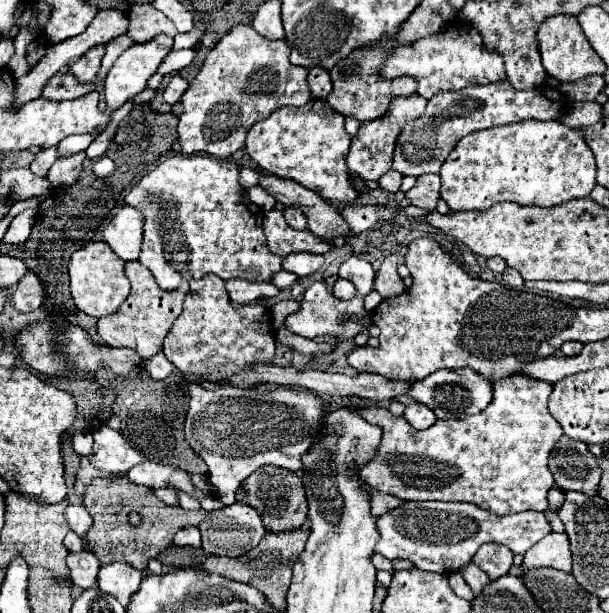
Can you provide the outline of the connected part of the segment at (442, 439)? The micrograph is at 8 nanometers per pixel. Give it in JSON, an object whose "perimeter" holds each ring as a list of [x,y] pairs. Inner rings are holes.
{"perimeter":[[[517,373],[493,383],[493,401],[485,411],[465,419],[453,419],[451,427],[449,421],[437,419],[435,425],[425,431],[413,429],[405,417],[397,417],[389,409],[365,407],[361,409],[361,415],[383,429],[383,441],[379,445],[377,459],[359,469],[359,477],[371,489],[395,495],[403,501],[467,501],[495,515],[521,513],[527,509],[545,511],[549,505],[548,491],[556,486],[553,473],[547,467],[547,459],[557,439],[563,435],[561,425],[547,409],[551,389],[553,385],[547,381]]]}

